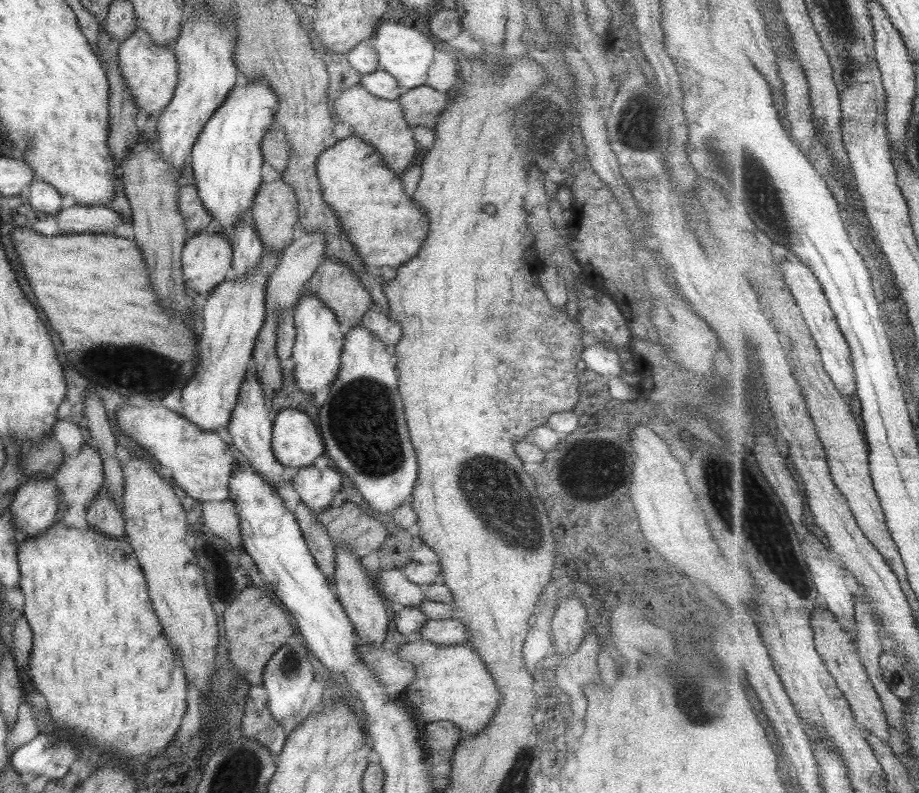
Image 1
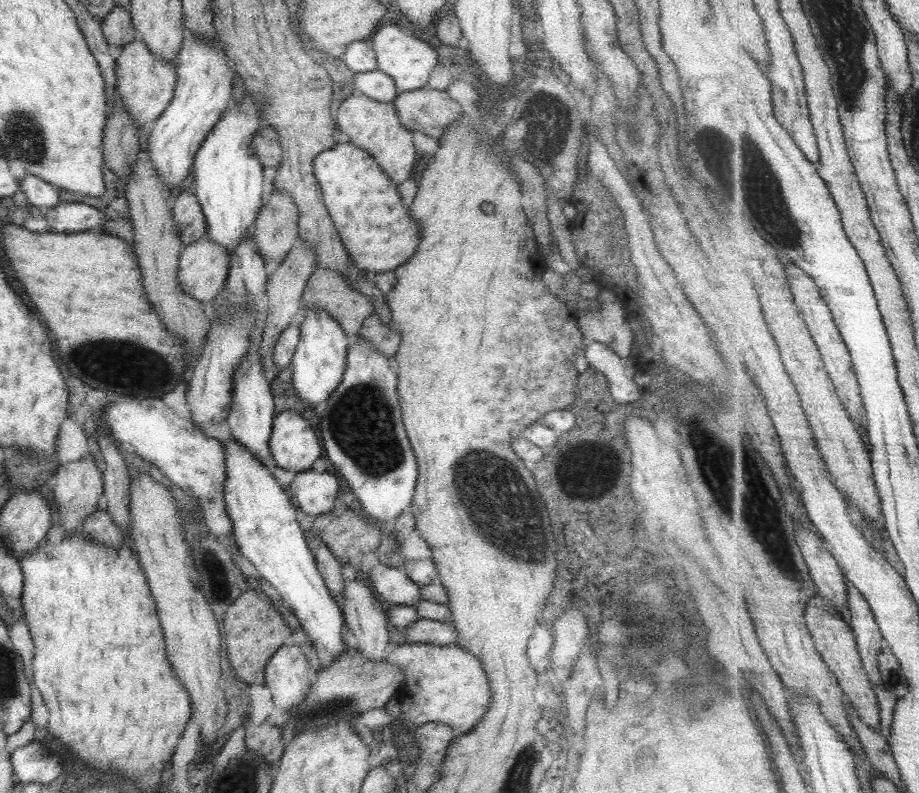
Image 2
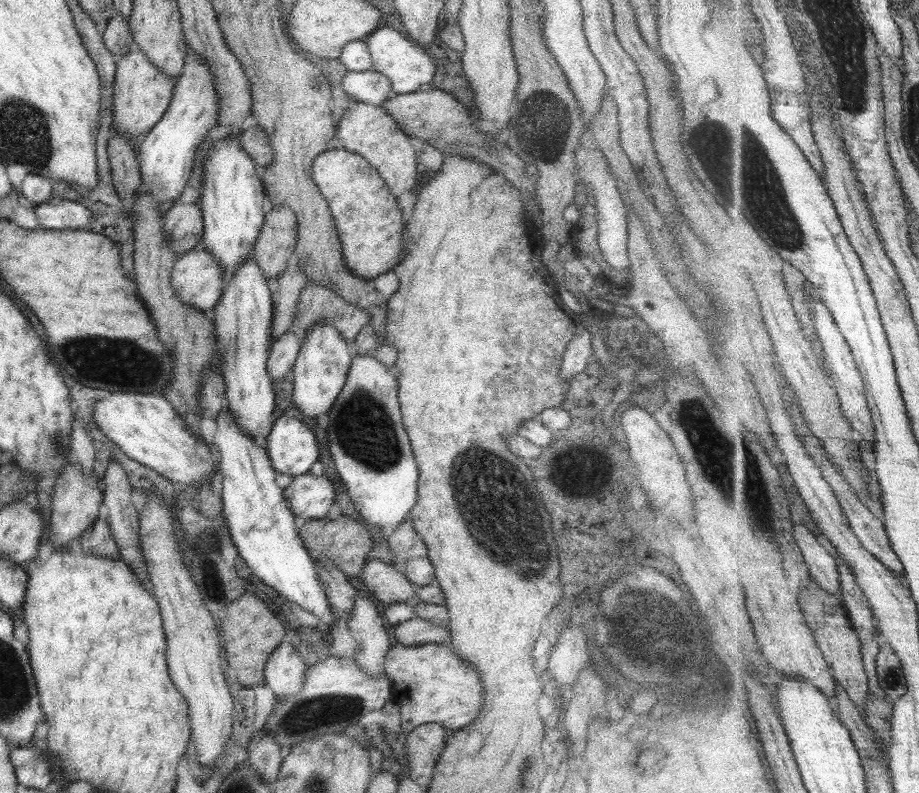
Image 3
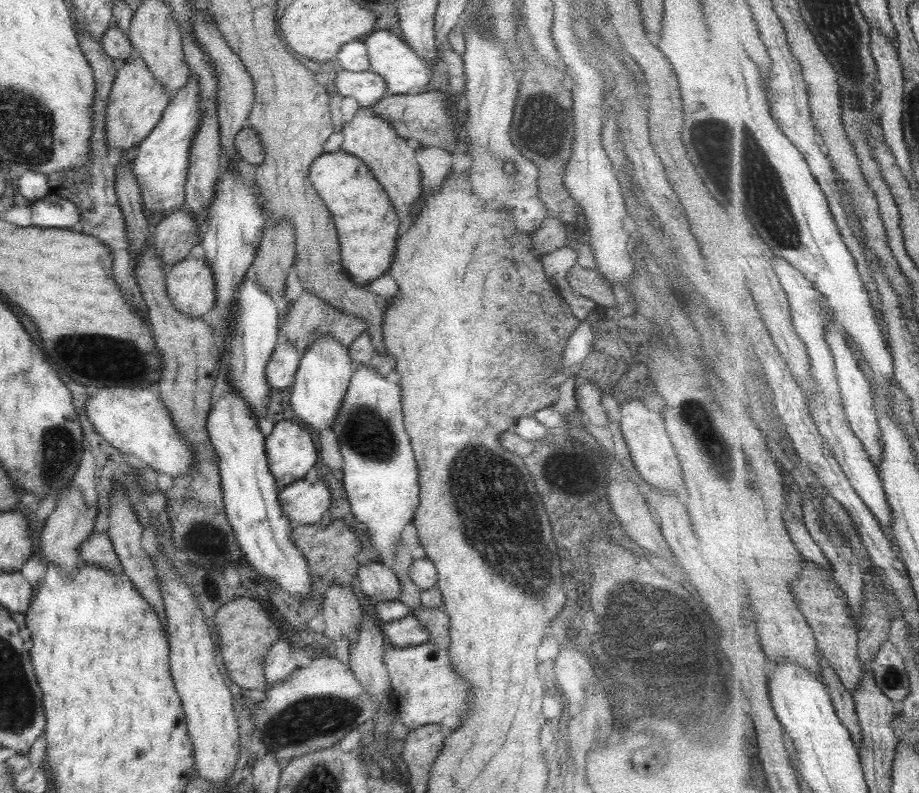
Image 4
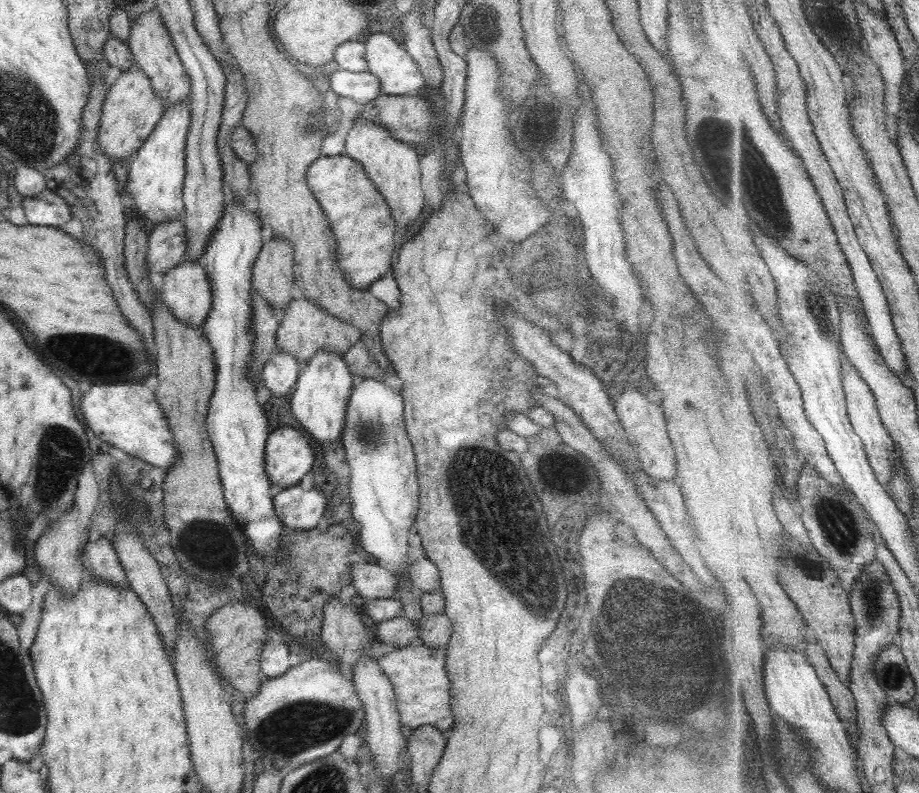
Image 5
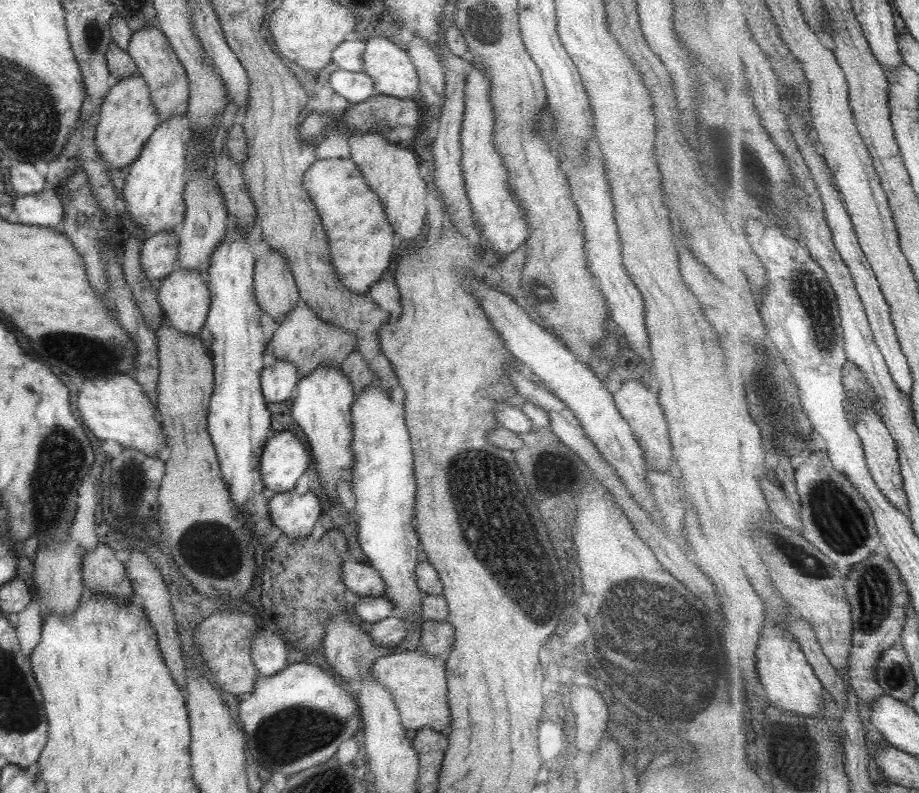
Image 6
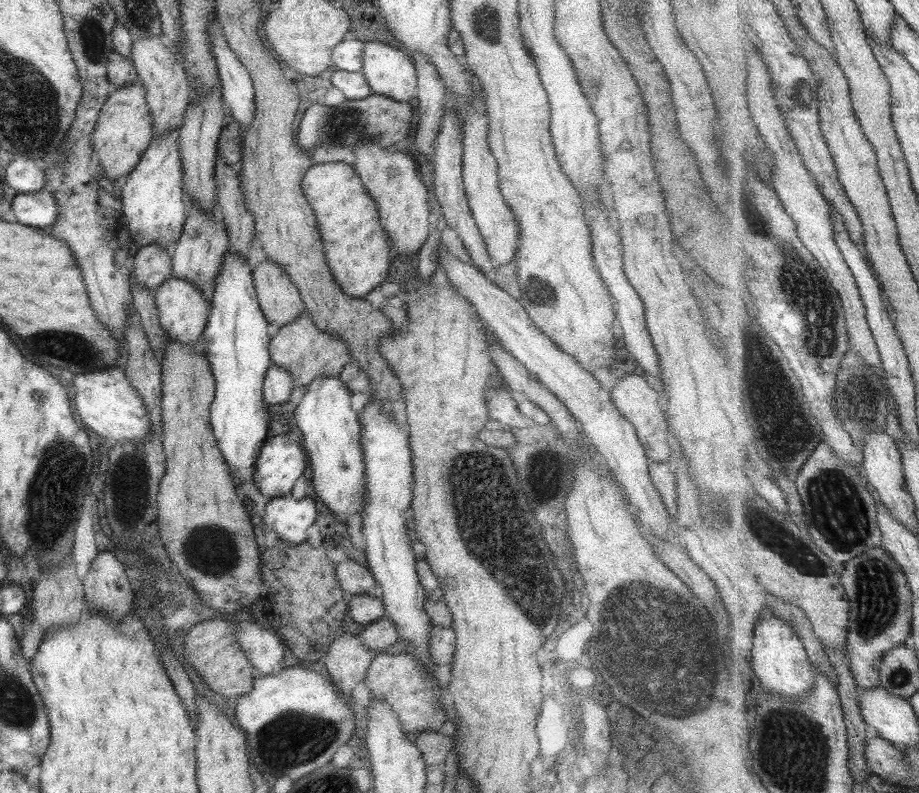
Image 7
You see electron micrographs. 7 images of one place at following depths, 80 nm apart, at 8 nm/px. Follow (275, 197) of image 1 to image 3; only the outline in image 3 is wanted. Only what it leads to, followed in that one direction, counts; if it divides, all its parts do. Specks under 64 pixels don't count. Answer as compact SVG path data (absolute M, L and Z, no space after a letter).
M273 206L264 215L251 257L267 283L289 267L297 235L296 218L288 208Z

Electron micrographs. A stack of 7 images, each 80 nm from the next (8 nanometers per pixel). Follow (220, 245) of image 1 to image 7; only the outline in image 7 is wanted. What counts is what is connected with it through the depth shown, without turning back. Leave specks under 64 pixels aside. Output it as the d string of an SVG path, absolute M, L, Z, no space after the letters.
M173 277L163 281L155 289L152 297L157 309L159 326L166 338L179 344L193 345L201 336L206 325L209 310L208 299L200 293L196 286Z

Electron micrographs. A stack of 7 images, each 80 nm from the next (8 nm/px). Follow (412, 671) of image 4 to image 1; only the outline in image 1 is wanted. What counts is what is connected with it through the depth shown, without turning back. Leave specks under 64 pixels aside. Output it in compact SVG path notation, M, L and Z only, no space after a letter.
M415 638L401 645L396 653L413 667L413 678L399 698L410 710L413 723L423 726L445 721L460 729L461 739L472 737L487 725L497 708L497 687L486 666L469 645L437 646Z

